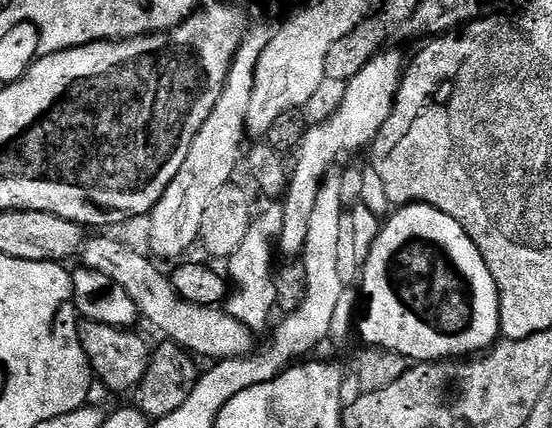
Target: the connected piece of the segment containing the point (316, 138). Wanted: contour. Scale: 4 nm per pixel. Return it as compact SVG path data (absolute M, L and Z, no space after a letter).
M384 50L380 52L374 59L368 62L368 66L364 66L364 70L360 70L360 74L356 74L345 85L346 93L342 96L342 101L338 104L338 109L331 114L330 120L326 120L323 124L307 127L302 145L299 146L294 168L289 173L289 184L287 186L286 195L284 197L282 208L282 228L280 224L280 233L277 235L276 244L282 247L282 252L286 258L301 257L304 246L308 242L308 226L312 223L312 209L316 207L316 198L320 194L324 181L331 175L330 167L337 160L342 160L345 156L350 156L353 152L369 149L373 145L374 140L378 136L378 131L384 126L384 122L390 117L390 112L394 109L394 98L398 94L398 85L402 83L402 73L404 71L404 60L402 64L402 56L398 52L390 52Z

